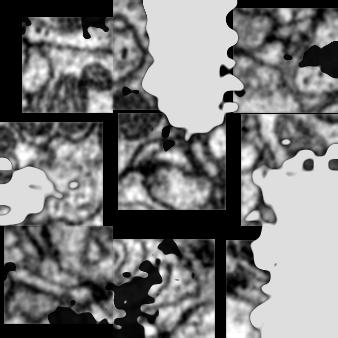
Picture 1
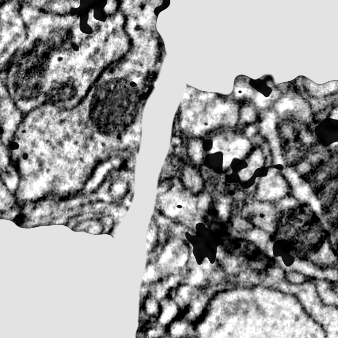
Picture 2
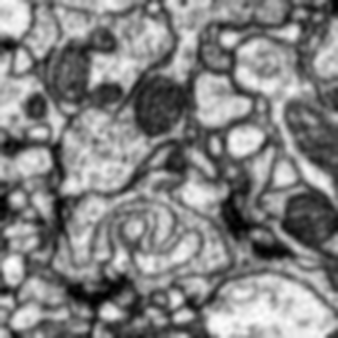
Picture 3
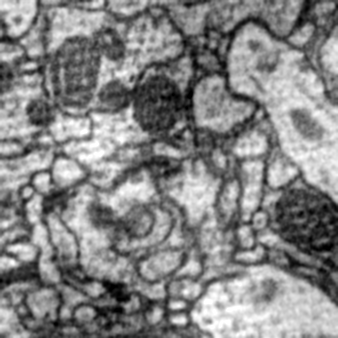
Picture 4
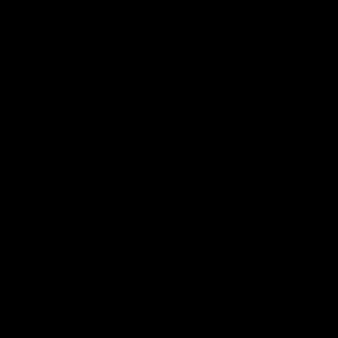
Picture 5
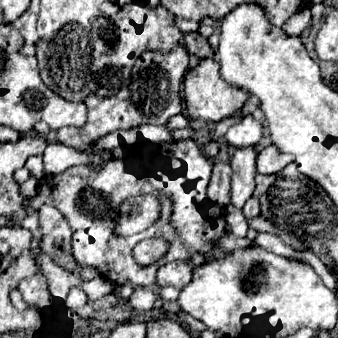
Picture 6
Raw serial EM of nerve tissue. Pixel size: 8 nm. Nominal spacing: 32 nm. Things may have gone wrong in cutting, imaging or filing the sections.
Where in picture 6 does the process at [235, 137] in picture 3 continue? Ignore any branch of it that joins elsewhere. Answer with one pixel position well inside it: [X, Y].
[246, 134]

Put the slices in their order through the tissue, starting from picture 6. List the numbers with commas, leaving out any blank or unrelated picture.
6, 4, 1, 3, 2

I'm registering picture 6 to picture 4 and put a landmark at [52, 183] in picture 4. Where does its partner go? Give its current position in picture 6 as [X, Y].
[45, 168]

